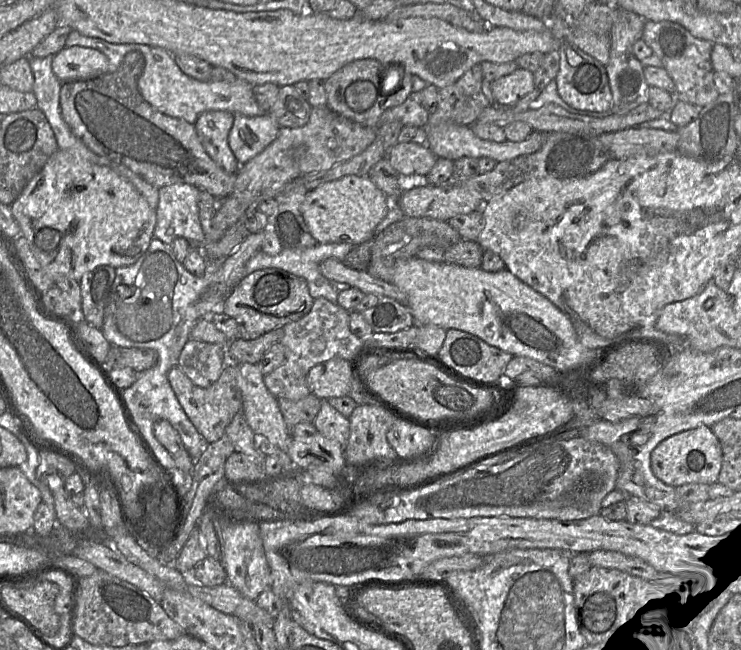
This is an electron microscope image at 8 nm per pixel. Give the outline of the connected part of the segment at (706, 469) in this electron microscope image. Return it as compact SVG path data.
M705 425L666 438L651 454L653 474L663 483L675 488L690 483L713 484L718 481L721 466L721 444L712 428Z

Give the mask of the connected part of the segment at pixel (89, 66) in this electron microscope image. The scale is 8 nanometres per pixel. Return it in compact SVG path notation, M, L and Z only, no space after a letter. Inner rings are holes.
M81 46L65 47L54 55L52 69L62 83L90 80L106 74L107 57L99 50Z

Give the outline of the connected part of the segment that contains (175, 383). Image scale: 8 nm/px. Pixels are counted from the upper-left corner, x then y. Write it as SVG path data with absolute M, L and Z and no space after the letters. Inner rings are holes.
M228 363L218 380L208 387L196 386L179 366L174 366L169 370L168 380L186 415L208 443L218 441L234 416L242 411L237 364Z

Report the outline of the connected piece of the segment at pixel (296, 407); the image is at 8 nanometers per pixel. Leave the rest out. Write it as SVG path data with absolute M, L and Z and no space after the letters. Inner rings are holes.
M310 393L308 396L297 400L279 398L278 404L281 410L288 433L292 437L293 428L300 422L314 423L323 400Z

